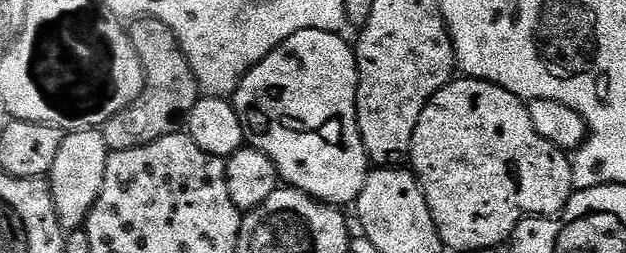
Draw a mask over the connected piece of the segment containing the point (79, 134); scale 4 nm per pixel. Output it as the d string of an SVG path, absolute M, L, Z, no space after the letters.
M77 129L73 133L65 133L59 155L55 155L53 170L47 178L57 220L60 221L62 229L80 230L89 218L89 212L99 199L99 191L103 187L103 175L107 171L110 152L100 129Z

